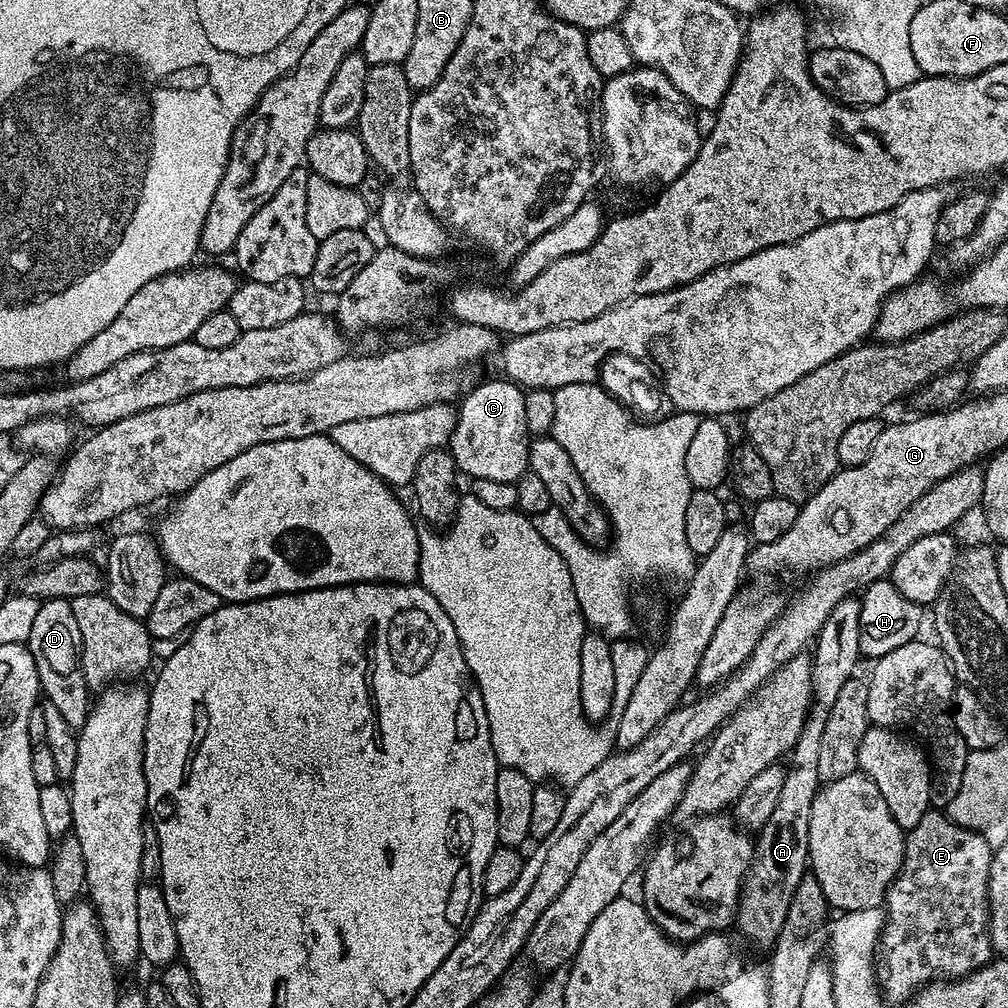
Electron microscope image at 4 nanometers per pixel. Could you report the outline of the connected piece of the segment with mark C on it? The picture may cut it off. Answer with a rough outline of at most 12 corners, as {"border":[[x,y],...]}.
{"border":[[488,380],[459,401],[450,451],[468,478],[528,467],[525,389]]}

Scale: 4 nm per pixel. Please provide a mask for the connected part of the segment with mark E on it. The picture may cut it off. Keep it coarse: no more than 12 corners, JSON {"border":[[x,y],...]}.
{"border":[[930,810],[888,887],[889,1005],[993,959],[986,838]]}

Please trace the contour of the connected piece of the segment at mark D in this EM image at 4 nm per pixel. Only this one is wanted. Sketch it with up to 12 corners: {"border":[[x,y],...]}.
{"border":[[45,600],[26,645],[43,699],[71,728],[88,717],[71,600]]}

